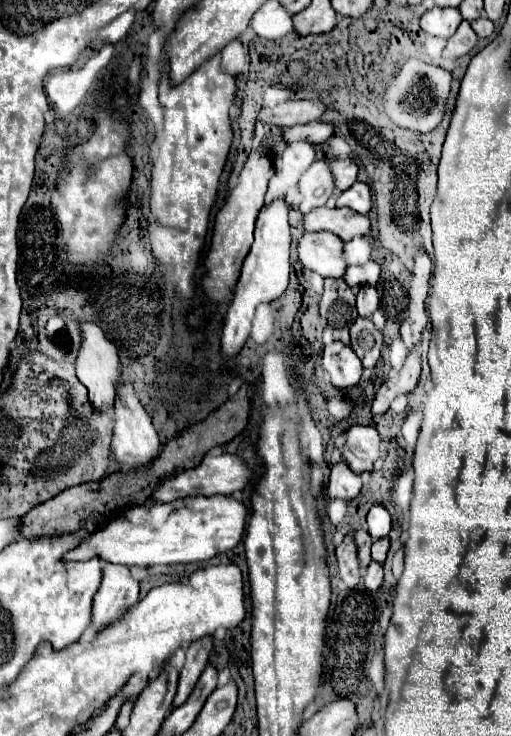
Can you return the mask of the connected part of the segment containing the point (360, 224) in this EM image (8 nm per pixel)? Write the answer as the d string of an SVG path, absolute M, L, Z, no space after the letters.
M315 208L303 218L303 228L307 232L327 230L337 234L341 240L351 240L355 236L365 236L371 230L369 218L351 208Z

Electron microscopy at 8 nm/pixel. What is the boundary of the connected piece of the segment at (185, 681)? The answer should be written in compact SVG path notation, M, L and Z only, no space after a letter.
M201 638L199 642L195 642L187 648L187 662L179 674L179 686L177 686L177 694L173 698L173 708L179 708L193 692L201 672L207 666L211 646L213 646L213 638Z

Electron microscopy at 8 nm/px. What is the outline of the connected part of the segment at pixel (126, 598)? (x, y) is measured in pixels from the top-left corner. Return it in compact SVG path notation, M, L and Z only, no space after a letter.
M105 562L103 564L103 582L101 582L99 592L93 598L93 624L101 628L101 626L113 622L135 602L139 602L139 580L135 580L131 576L131 570L127 566L115 566L115 564Z

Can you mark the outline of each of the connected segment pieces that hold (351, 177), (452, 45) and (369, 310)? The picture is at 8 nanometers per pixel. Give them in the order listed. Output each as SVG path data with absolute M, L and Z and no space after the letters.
M327 160L335 178L335 186L339 190L347 190L353 186L357 178L357 164L353 160Z
M463 20L461 26L457 28L457 32L447 40L443 58L459 58L459 56L471 52L475 44L477 44L477 36L473 34L473 28L469 26L469 22Z
M361 286L357 292L357 312L361 318L369 318L379 308L379 294L373 286Z

